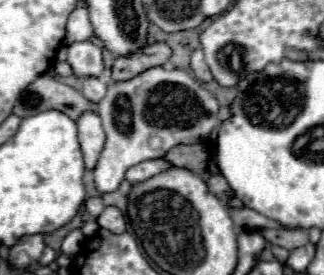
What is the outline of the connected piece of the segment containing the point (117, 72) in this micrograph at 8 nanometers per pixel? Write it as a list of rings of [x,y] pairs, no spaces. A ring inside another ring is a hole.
[[[164,42],[146,44],[144,48],[138,48],[126,56],[118,56],[112,66],[112,78],[114,80],[130,80],[130,76],[136,76],[138,72],[144,72],[152,66],[162,66],[170,58],[172,50]]]

